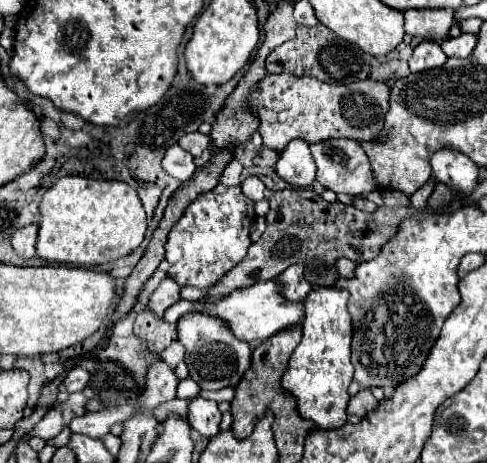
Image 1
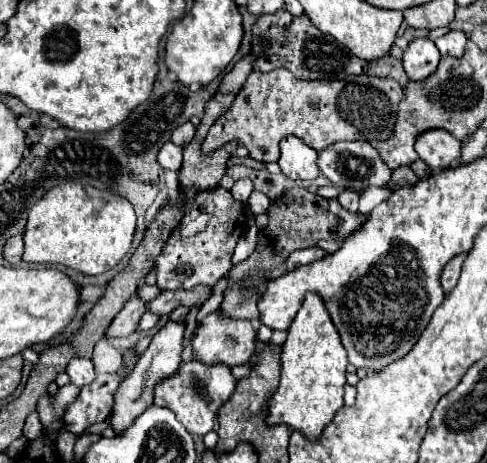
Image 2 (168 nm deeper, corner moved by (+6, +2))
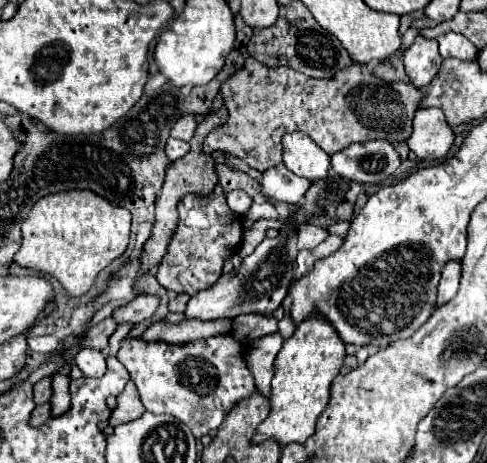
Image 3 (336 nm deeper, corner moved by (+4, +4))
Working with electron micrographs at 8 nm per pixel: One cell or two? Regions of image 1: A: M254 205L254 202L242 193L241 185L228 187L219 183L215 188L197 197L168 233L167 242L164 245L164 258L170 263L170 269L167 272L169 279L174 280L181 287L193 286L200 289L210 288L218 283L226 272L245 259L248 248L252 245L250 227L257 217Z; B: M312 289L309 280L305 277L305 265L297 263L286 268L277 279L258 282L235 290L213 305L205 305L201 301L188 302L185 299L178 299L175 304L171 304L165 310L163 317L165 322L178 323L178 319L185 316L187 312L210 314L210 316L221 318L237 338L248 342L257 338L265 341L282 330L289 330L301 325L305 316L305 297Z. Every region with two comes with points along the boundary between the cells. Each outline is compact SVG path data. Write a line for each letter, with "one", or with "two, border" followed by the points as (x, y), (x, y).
A: one
B: two, border (277, 279), (281, 293), (285, 297), (291, 300), (304, 299)

